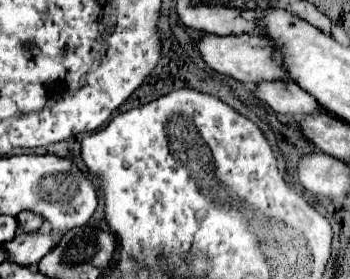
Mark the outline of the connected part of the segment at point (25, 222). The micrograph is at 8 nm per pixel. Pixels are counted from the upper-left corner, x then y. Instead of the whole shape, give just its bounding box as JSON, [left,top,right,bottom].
[17,211,43,231]

